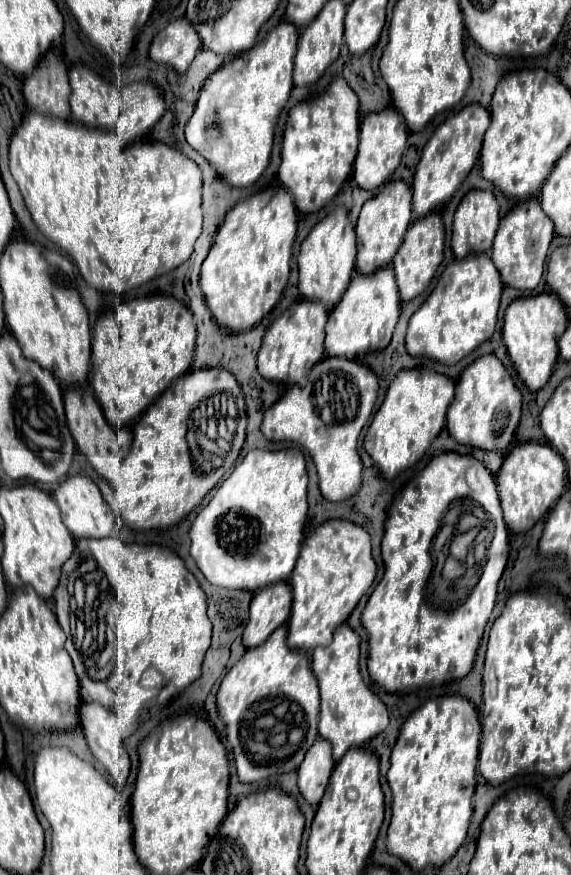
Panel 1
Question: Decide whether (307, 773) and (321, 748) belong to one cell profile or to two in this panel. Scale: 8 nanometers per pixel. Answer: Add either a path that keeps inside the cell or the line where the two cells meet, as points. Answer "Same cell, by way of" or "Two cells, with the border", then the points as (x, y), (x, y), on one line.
Same cell, by way of (312, 761)

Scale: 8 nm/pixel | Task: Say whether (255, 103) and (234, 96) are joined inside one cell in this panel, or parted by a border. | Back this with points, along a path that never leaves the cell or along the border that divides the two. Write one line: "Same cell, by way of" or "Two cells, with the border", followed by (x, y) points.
Same cell, by way of (245, 100)

